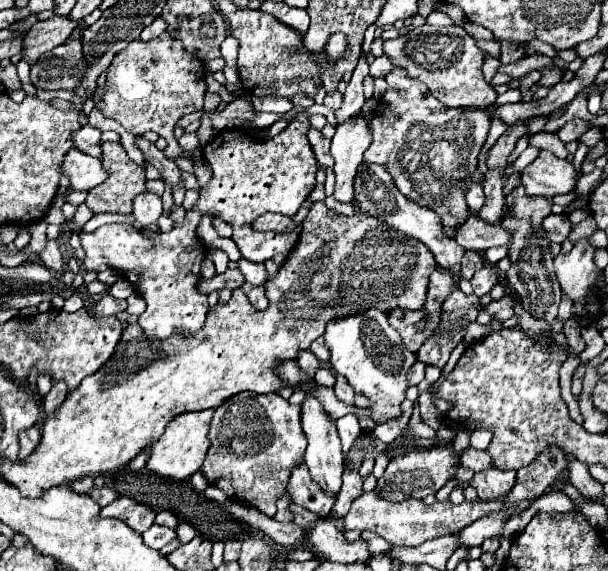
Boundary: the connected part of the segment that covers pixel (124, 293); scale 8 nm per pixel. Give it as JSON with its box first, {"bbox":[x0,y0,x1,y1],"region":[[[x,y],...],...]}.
{"bbox":[109,276,135,299],"region":[[[123,276],[111,286],[109,294],[119,299],[127,299],[135,292],[134,286]]]}

